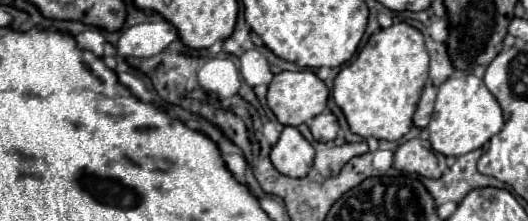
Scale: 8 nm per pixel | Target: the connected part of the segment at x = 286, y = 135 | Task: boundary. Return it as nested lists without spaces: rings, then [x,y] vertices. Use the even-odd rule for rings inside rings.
[[[285,127],[271,149],[275,169],[287,177],[305,177],[313,165],[313,157],[313,145],[299,133],[297,127]]]

